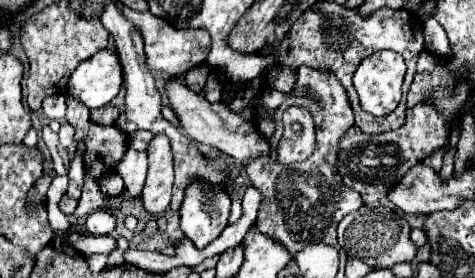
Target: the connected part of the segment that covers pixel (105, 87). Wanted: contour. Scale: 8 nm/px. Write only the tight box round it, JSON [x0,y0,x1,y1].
[66,50,122,108]

